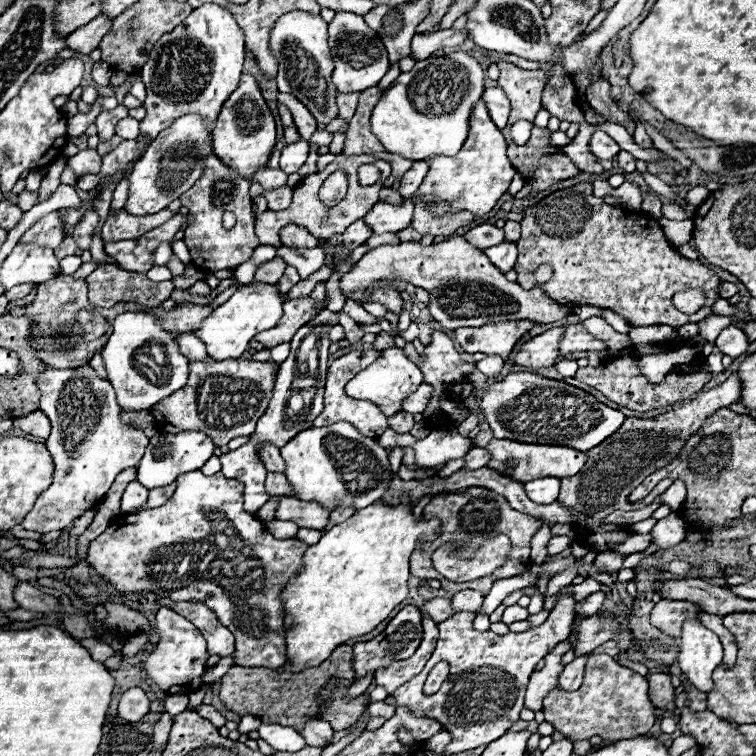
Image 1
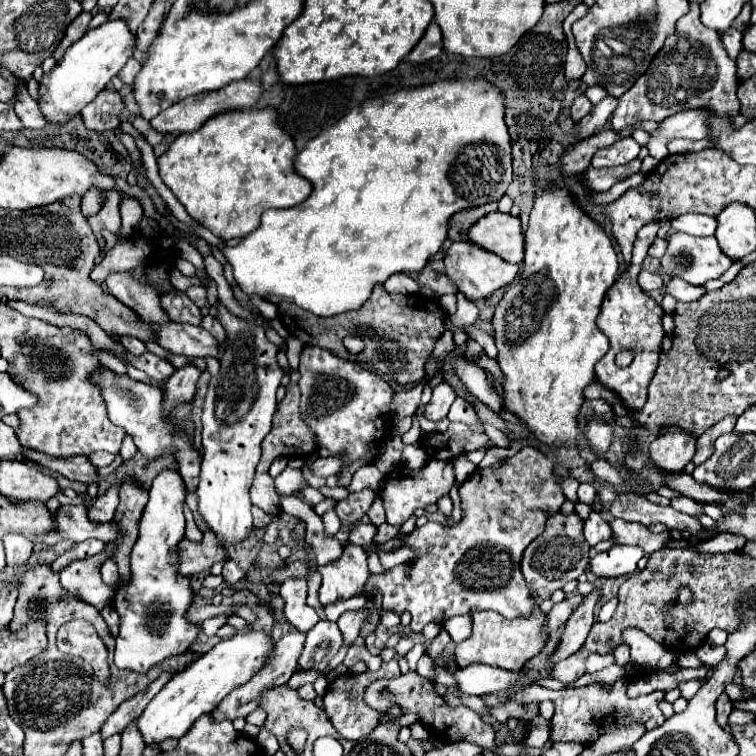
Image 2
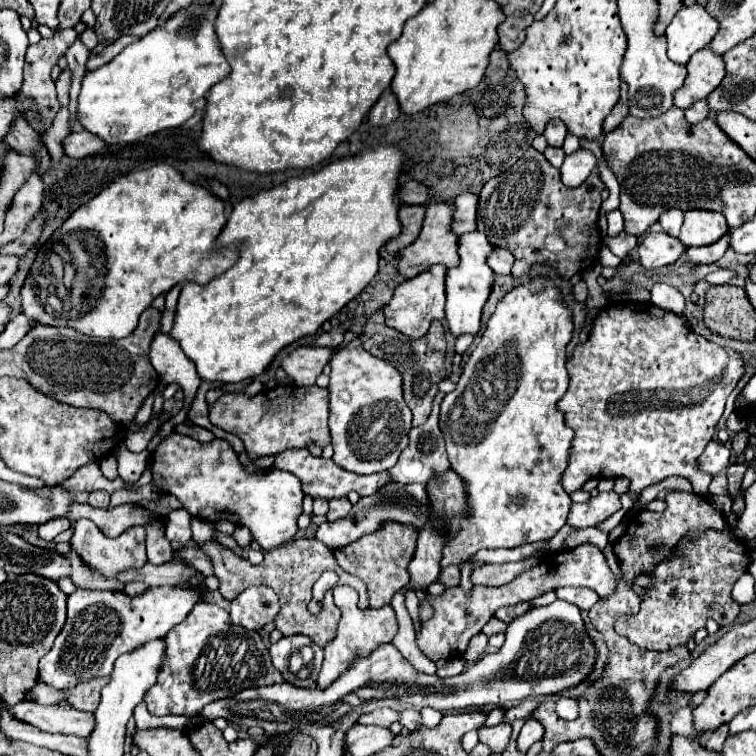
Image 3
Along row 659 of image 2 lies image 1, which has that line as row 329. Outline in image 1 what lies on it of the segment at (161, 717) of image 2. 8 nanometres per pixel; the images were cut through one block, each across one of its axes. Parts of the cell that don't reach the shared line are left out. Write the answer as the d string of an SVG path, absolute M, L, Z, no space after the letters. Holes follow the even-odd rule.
M250 282L242 284L226 304L218 306L198 328L194 334L204 340L208 354L214 360L226 360L226 358L240 358L244 350L248 348L248 342L262 330L274 328L280 318L282 318L282 298L280 290L276 284L266 284L266 282Z

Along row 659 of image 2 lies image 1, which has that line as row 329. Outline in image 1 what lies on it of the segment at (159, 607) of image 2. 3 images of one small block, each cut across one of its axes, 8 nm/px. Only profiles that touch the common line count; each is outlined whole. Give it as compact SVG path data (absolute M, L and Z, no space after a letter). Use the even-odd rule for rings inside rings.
M124 312L114 320L114 334L100 352L104 366L108 370L108 380L112 382L120 406L124 410L150 410L154 404L180 390L188 382L190 360L180 354L176 336L162 328L160 320L148 312ZM160 346L166 362L160 364L152 356L152 348Z

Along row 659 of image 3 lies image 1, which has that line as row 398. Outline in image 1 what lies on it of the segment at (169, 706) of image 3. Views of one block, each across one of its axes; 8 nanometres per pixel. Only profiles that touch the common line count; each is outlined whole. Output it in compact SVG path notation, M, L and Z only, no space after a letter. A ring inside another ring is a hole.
M206 360L192 362L188 384L150 408L156 422L166 426L166 432L204 432L216 446L226 446L238 436L250 436L256 430L258 418L266 412L274 388L274 362L256 360Z

